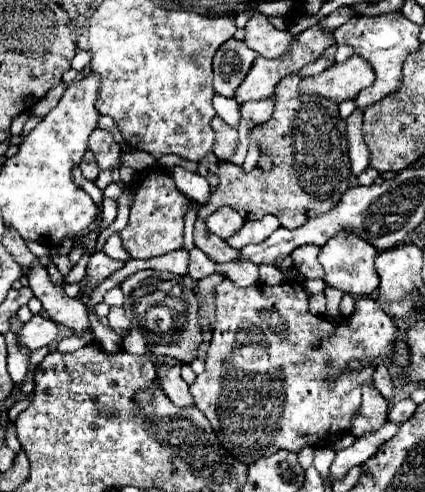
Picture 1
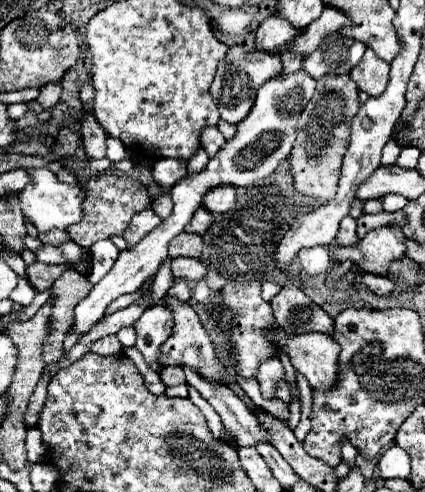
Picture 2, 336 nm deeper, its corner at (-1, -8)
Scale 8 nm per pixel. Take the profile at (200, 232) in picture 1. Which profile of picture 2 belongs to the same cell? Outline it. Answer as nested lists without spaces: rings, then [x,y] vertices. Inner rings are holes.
[[[180,232],[180,236],[176,236],[176,240],[172,240],[172,244],[168,244],[168,254],[172,258],[176,256],[190,256],[190,258],[198,258],[202,252],[202,236],[200,234],[188,234],[188,232]]]

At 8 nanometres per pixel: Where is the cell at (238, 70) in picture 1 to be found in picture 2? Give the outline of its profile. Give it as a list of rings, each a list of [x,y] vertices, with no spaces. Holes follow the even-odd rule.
[[[232,46],[228,50],[228,54],[224,56],[224,60],[218,64],[216,70],[216,78],[212,82],[212,96],[218,102],[218,110],[220,110],[220,118],[226,120],[228,124],[240,124],[240,120],[244,120],[244,116],[248,116],[254,98],[256,98],[256,90],[270,78],[278,76],[282,72],[282,62],[280,56],[270,56],[268,52],[244,52],[240,46]]]

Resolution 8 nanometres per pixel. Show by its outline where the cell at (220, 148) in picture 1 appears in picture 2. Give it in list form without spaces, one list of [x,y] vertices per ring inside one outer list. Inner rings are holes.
[[[208,126],[202,130],[202,146],[208,152],[208,156],[216,156],[216,152],[220,150],[220,146],[224,146],[224,136],[220,134],[220,130],[216,126]]]

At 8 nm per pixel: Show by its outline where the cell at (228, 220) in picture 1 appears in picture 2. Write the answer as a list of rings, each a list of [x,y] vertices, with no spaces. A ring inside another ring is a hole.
[[[212,188],[208,196],[204,196],[204,206],[210,212],[228,212],[236,204],[236,188]]]

